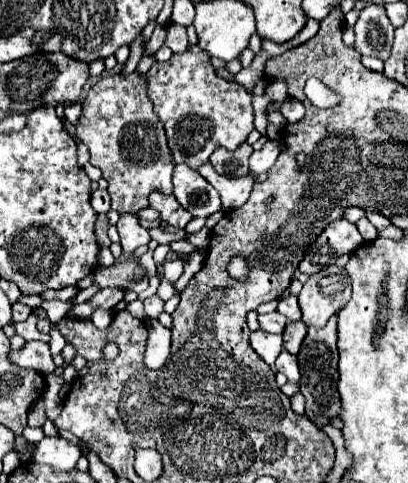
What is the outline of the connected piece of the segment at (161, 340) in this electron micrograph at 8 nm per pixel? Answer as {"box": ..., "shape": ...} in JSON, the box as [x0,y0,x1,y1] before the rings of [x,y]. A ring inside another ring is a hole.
{"box":[144,318,170,368],"shape":[[[146,318],[144,324],[150,332],[146,346],[146,368],[160,368],[170,354],[170,330],[154,318]]]}

